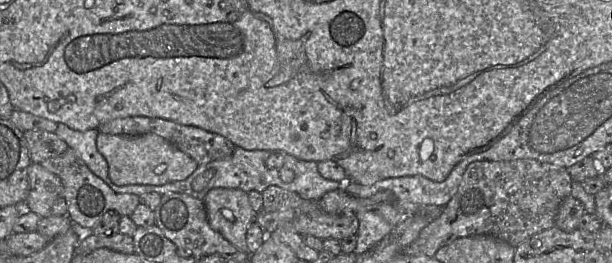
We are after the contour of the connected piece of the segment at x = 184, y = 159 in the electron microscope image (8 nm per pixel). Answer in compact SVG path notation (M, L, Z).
M99 132L96 145L108 163L110 180L117 186L183 181L199 166L190 156L156 134L111 135Z

